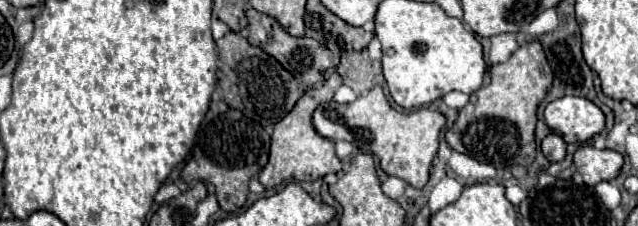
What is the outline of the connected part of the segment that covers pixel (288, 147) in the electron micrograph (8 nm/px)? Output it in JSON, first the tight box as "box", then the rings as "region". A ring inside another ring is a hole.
{"box":[259,73,343,189],"region":[[[333,73],[319,89],[309,89],[297,103],[295,107],[273,127],[271,135],[271,151],[269,151],[269,161],[259,173],[259,181],[265,189],[277,187],[285,179],[297,179],[297,181],[315,181],[325,177],[327,173],[339,173],[341,171],[341,161],[335,155],[333,141],[323,139],[311,125],[311,115],[317,109],[317,105],[332,101],[335,91],[343,83],[338,73]]]}

